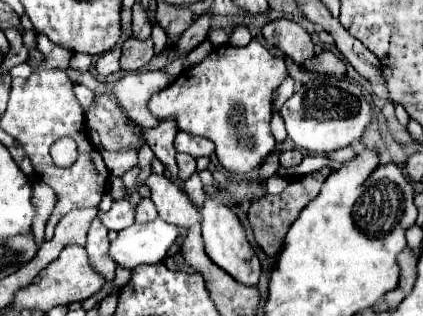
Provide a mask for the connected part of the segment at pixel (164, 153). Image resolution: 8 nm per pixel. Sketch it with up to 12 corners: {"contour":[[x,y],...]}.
{"contour":[[160,121],[156,129],[142,129],[138,135],[164,163],[166,173],[180,181],[172,121]]}

